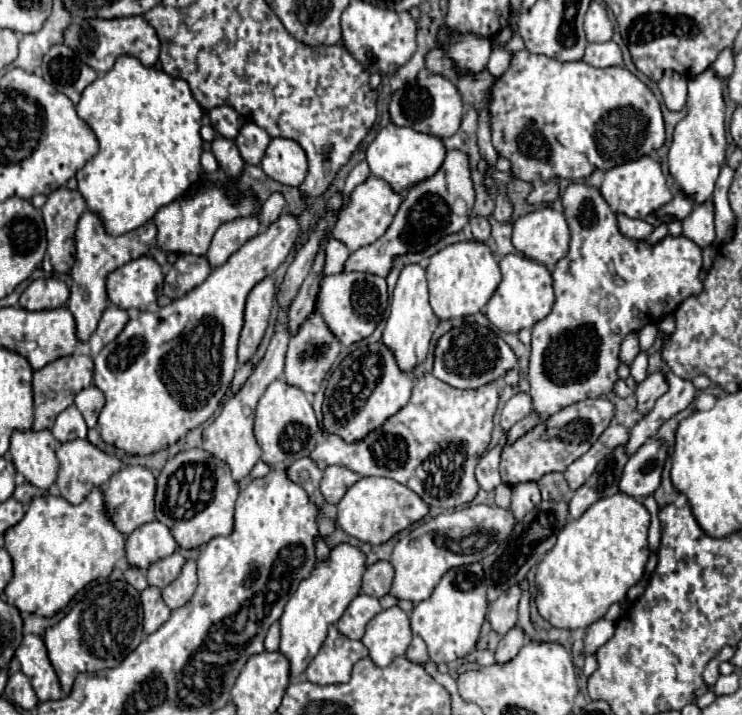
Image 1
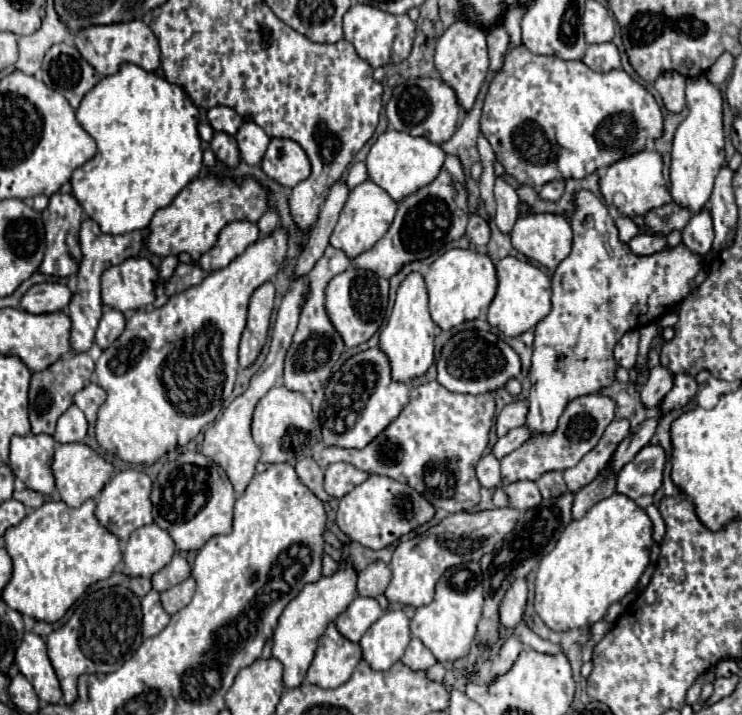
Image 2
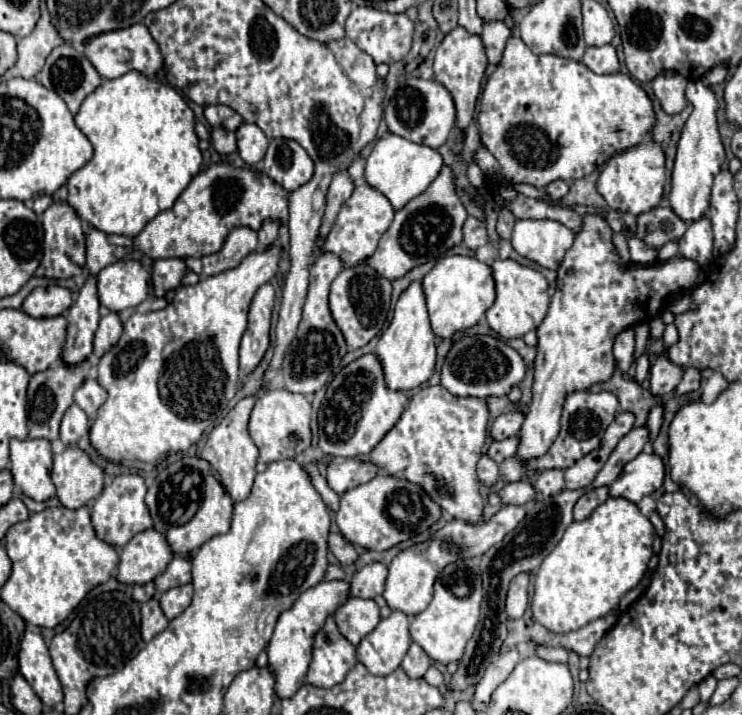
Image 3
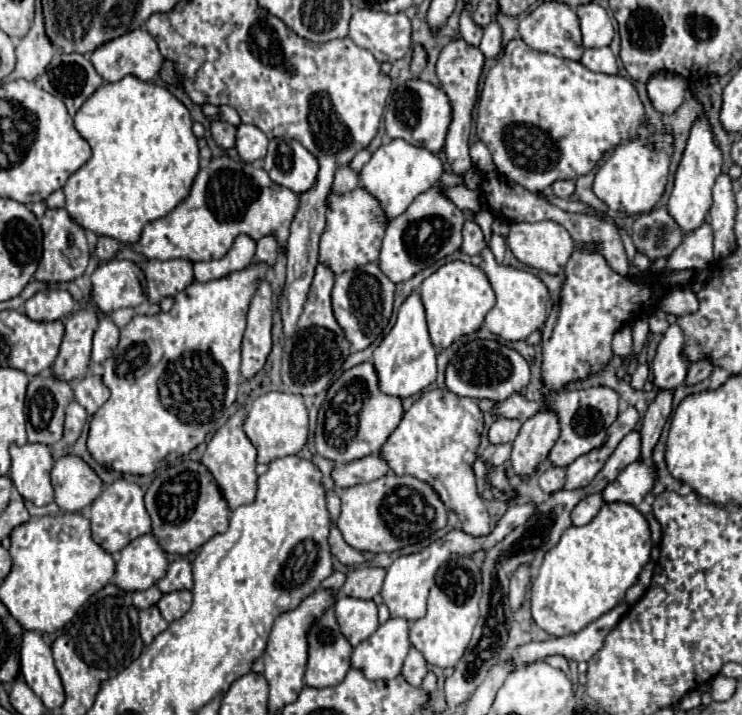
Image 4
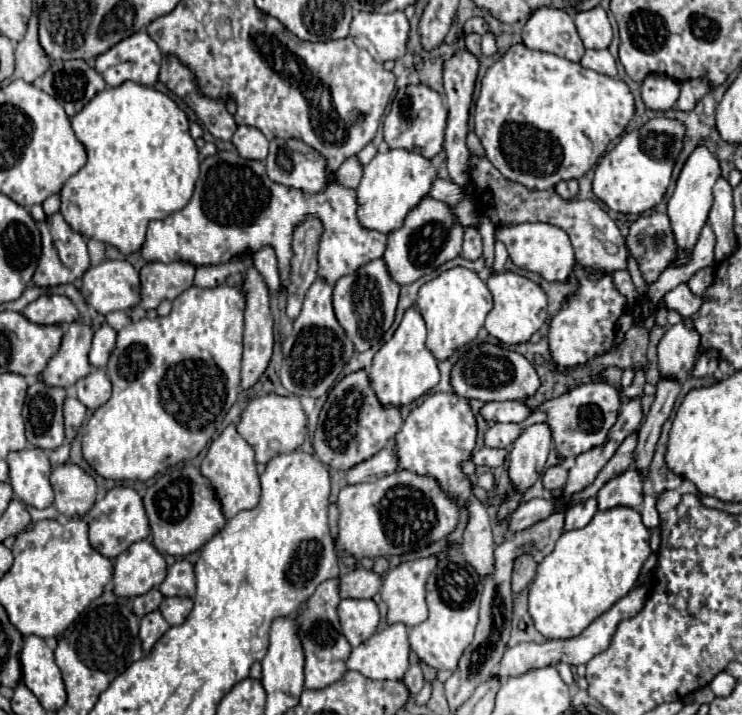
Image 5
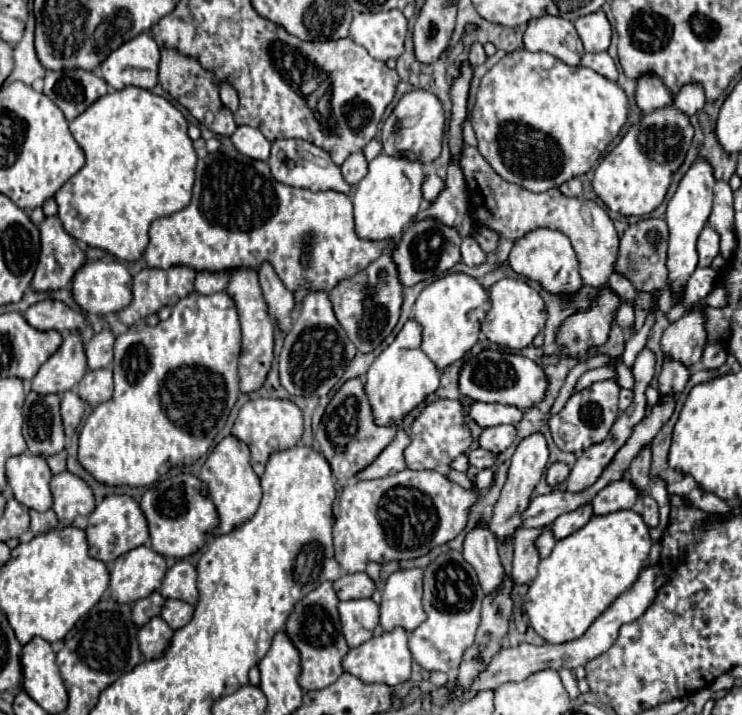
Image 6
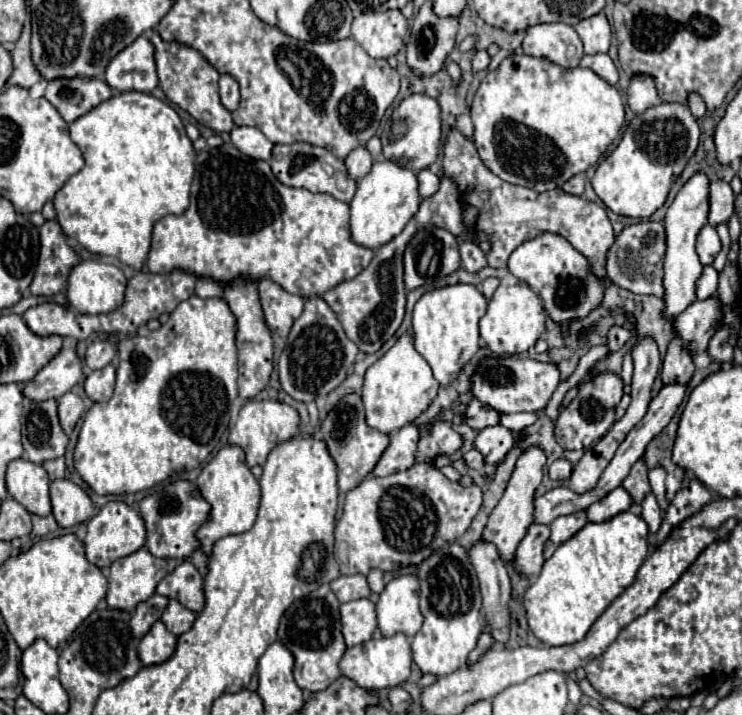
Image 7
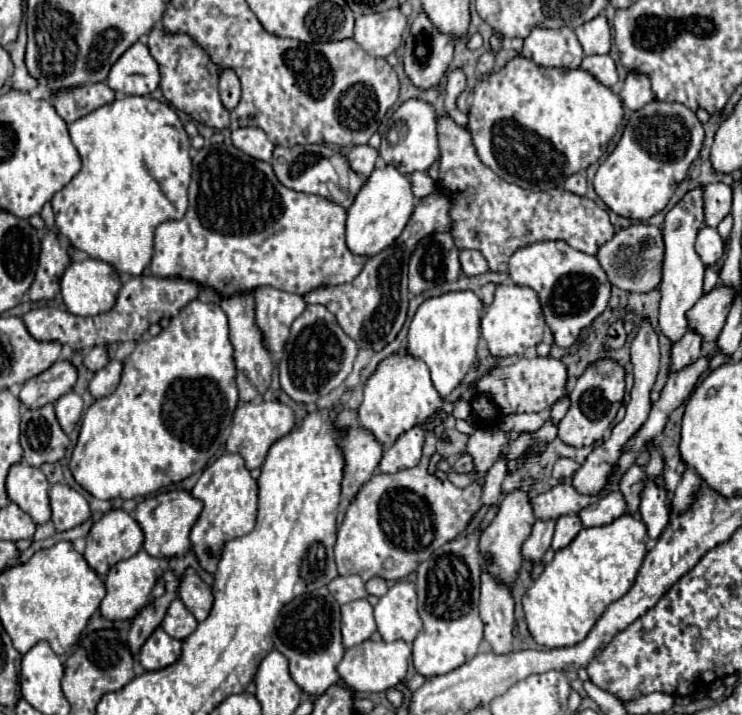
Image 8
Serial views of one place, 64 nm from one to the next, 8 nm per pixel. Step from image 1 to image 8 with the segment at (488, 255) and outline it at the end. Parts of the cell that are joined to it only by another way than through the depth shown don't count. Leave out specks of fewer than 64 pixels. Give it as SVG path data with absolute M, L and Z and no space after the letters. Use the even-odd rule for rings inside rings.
M448 292L438 298L428 298L416 312L410 330L408 330L408 346L406 352L430 368L434 388L440 398L446 400L452 390L464 380L468 370L476 360L476 348L480 338L480 318L482 318L482 302L470 292Z

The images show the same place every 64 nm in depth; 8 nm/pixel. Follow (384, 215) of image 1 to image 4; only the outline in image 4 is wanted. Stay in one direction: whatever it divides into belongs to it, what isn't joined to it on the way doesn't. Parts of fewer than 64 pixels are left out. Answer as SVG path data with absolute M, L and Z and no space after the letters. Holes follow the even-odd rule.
M362 188L338 194L330 192L326 198L326 230L320 238L320 260L326 264L334 276L376 262L382 248L382 236L386 230L386 220L378 202Z

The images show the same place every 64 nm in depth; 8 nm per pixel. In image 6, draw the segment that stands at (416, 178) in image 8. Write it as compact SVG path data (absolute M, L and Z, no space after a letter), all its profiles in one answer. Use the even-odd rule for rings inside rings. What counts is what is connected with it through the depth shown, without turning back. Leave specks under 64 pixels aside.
M428 174L428 176L424 178L424 184L422 184L422 194L424 194L424 198L426 198L428 202L430 202L430 200L436 200L438 192L442 190L442 184L444 184L442 178L438 178L436 174Z

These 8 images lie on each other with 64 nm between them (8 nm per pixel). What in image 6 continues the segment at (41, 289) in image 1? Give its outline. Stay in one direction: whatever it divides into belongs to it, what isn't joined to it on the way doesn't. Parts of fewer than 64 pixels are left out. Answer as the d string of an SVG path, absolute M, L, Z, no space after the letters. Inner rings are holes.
M42 300L34 306L30 306L24 312L24 318L30 326L34 326L36 330L42 330L42 332L48 332L48 330L82 332L88 326L86 318L78 310L66 306L64 302L58 302L58 300Z

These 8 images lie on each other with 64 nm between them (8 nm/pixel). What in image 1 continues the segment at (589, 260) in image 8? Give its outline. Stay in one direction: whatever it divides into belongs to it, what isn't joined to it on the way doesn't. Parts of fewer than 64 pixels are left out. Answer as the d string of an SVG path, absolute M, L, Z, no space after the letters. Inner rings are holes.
M552 208L536 210L514 222L512 244L524 256L554 266L568 254L570 228L564 214Z

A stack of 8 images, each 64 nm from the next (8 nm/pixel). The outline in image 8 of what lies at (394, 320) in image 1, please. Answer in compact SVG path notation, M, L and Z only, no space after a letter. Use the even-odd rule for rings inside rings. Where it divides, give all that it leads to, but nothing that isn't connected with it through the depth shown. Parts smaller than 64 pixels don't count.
M392 354L380 362L376 372L364 384L364 400L358 410L358 420L364 430L368 430L376 442L390 448L404 432L424 424L434 412L442 410L444 402L432 386L430 370L422 360L408 354Z

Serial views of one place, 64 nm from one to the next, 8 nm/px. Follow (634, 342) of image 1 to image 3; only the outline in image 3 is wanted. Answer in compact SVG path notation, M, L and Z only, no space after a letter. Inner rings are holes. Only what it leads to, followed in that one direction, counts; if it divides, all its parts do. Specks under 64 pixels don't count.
M626 328L614 340L614 358L623 373L628 372L632 364L632 354L634 354L634 330Z

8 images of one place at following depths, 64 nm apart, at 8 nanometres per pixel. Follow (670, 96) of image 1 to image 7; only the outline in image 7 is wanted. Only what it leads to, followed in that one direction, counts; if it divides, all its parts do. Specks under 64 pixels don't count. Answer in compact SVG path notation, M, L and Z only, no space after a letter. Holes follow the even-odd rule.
M636 74L636 76L632 76L630 86L626 90L626 102L628 102L632 112L642 114L646 108L650 108L654 104L660 104L662 100L660 100L660 96L656 92L654 80L650 76Z

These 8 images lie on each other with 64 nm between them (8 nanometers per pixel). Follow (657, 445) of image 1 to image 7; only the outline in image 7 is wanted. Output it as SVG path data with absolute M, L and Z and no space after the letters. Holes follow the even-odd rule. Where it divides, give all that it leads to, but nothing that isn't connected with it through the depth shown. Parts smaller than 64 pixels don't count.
M618 486L616 490L608 492L600 502L592 504L586 508L586 518L588 522L606 522L610 518L614 518L620 512L626 512L632 506L632 498L628 496L628 492Z

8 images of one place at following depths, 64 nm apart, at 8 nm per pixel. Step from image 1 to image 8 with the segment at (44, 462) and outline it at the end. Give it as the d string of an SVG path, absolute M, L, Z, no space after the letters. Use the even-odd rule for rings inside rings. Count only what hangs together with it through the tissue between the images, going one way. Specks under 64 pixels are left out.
M14 464L6 478L6 492L10 502L18 504L34 524L46 524L50 520L50 500L48 500L50 484L46 476L38 468L30 468L28 464Z

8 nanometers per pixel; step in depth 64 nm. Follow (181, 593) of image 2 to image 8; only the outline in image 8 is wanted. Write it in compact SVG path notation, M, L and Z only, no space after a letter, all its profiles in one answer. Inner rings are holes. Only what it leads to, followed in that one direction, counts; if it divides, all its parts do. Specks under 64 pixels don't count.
M174 600L166 612L166 618L162 622L162 628L166 630L166 634L170 634L176 640L184 640L188 638L194 628L198 626L196 618L192 616L192 612L182 604L182 600Z

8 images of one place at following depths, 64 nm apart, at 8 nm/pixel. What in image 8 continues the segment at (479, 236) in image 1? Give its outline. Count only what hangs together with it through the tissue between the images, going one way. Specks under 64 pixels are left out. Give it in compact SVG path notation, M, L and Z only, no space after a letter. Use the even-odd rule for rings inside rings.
M462 250L460 252L460 264L462 264L464 276L478 276L478 274L488 272L486 258L478 250Z

